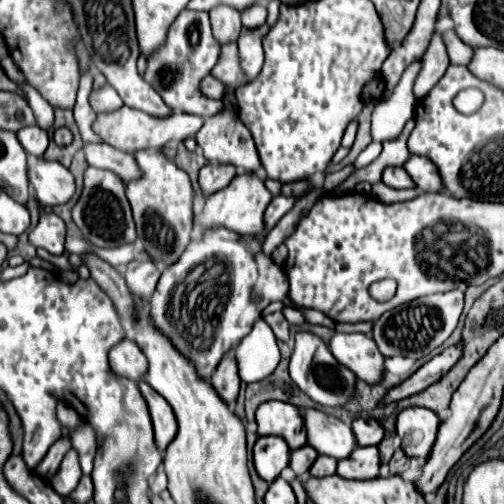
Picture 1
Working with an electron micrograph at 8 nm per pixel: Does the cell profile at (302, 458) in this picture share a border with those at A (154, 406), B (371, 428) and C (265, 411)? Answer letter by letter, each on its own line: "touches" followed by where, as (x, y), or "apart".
A: apart
B: apart
C: touches (299, 447)

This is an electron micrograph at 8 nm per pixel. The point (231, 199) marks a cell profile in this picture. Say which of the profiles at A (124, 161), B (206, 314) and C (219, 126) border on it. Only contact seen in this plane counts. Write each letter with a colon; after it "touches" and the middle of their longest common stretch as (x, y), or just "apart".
A: apart
B: touches (232, 231)
C: touches (247, 172)

